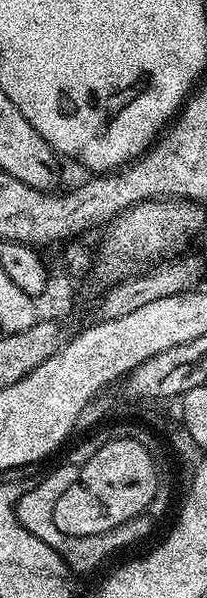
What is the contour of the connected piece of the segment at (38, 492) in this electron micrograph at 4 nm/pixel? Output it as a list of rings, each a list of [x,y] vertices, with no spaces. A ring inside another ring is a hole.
[[[69,463],[55,468],[46,479],[41,479],[37,484],[34,482],[30,485],[27,493],[23,493],[23,497],[19,497],[16,506],[19,525],[23,525],[23,529],[27,529],[27,533],[35,533],[35,537],[39,537],[39,541],[47,541],[47,545],[51,545],[51,549],[55,549],[55,553],[59,553],[59,557],[74,573],[95,570],[104,559],[109,559],[116,551],[121,551],[124,547],[129,547],[132,543],[147,538],[153,531],[153,523],[149,520],[150,516],[144,514],[135,516],[131,521],[127,521],[115,529],[107,529],[107,533],[99,533],[91,537],[66,538],[65,535],[57,534],[57,528],[50,519],[53,499],[57,499],[57,495],[67,492],[67,489],[71,489],[71,485],[75,485],[77,472],[78,468],[72,467]]]

